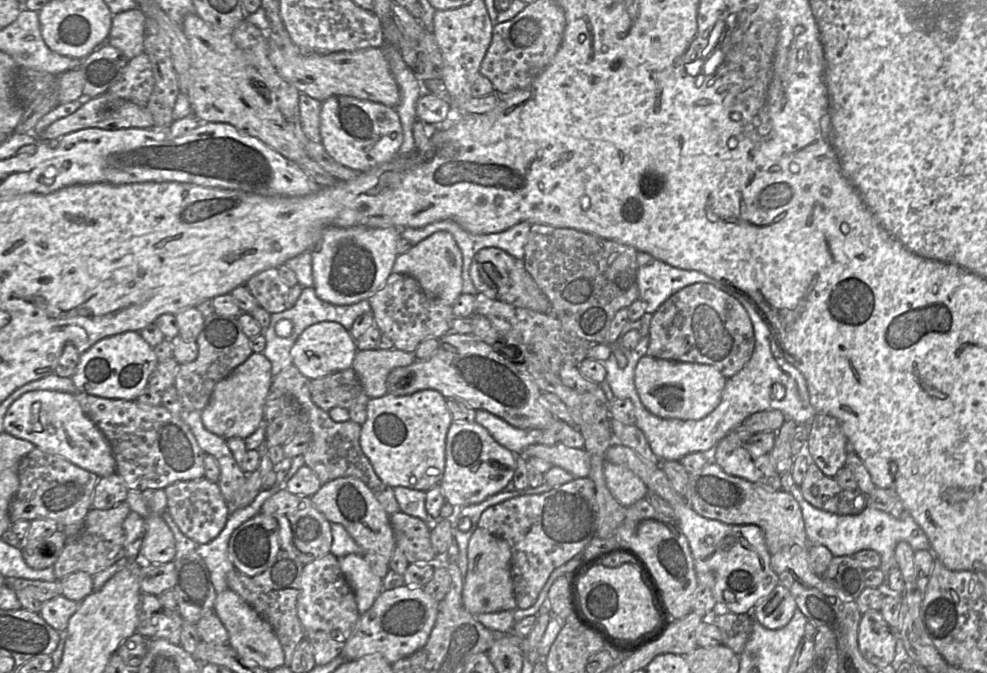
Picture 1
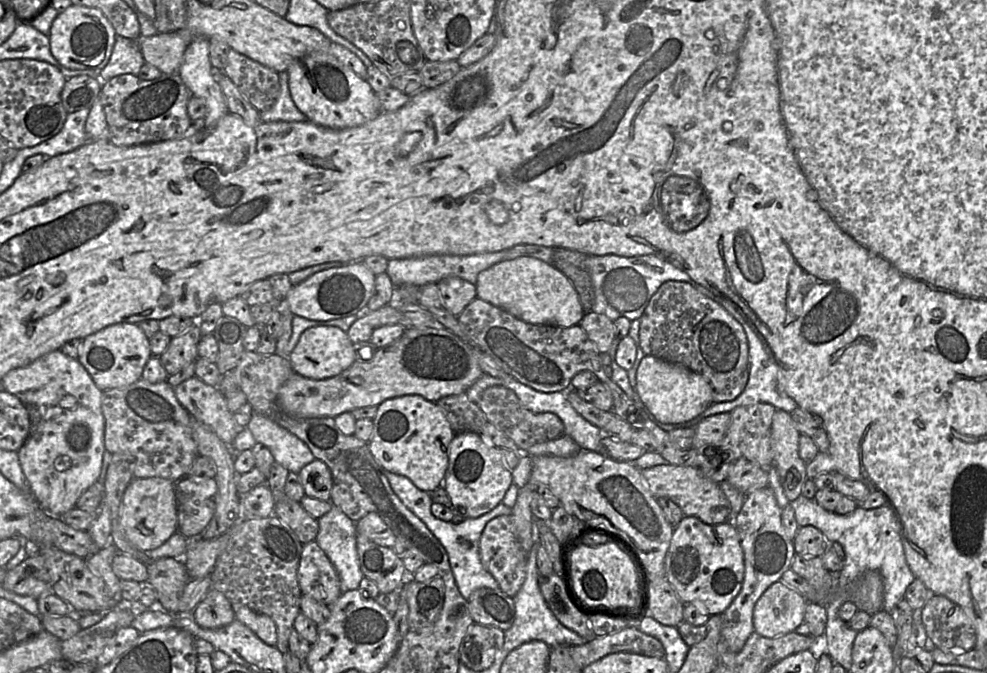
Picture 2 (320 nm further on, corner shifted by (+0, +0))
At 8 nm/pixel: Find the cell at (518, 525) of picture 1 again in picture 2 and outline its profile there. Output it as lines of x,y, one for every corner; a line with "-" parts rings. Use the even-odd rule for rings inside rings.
513,515
497,516
490,520
480,539
480,558
484,567
497,581
500,589
510,597
514,597
526,578
528,553
525,552
516,536

